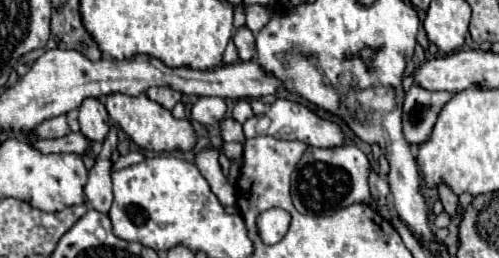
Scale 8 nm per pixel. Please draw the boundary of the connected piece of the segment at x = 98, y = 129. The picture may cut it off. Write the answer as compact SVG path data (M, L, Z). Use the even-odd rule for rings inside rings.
M87 98L79 108L81 134L91 142L103 142L109 134L109 114L105 104L95 98Z

